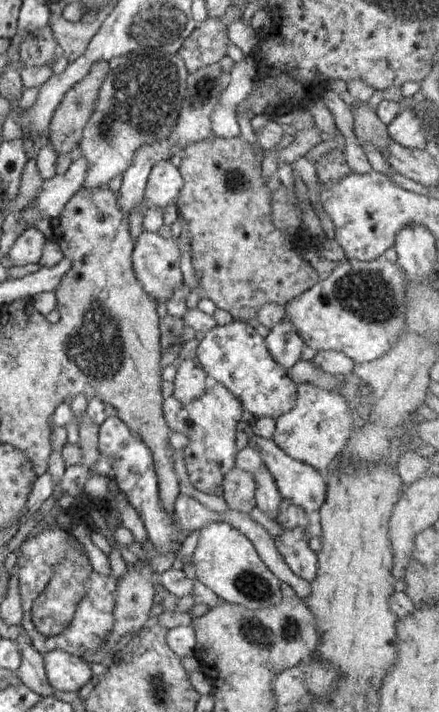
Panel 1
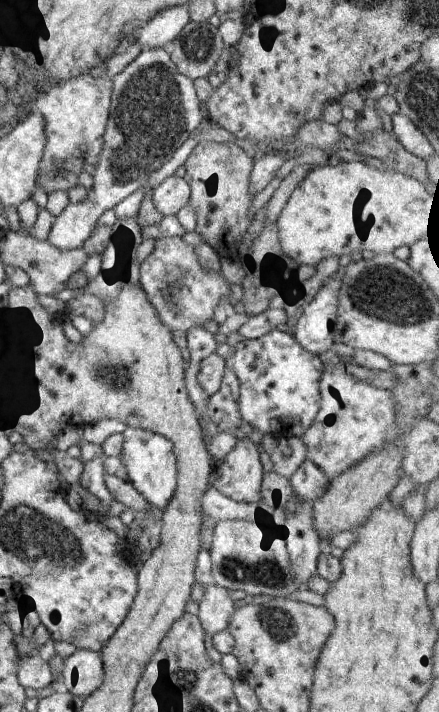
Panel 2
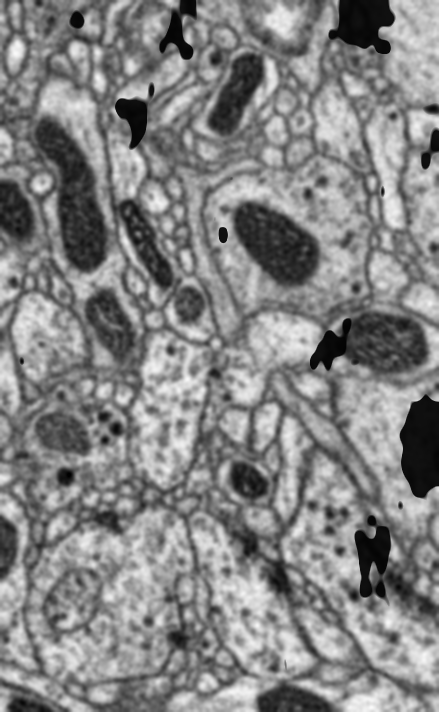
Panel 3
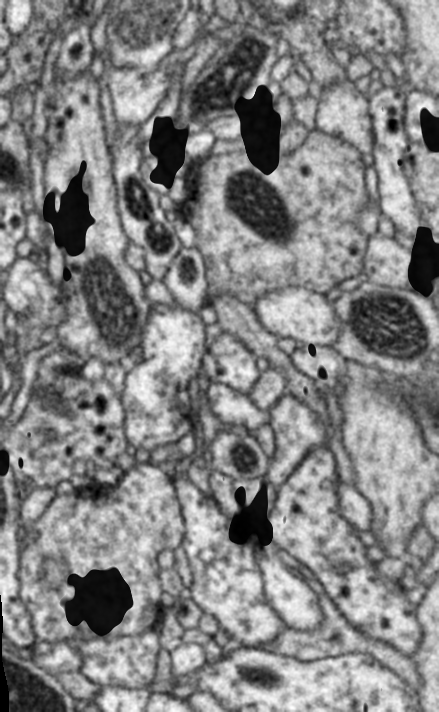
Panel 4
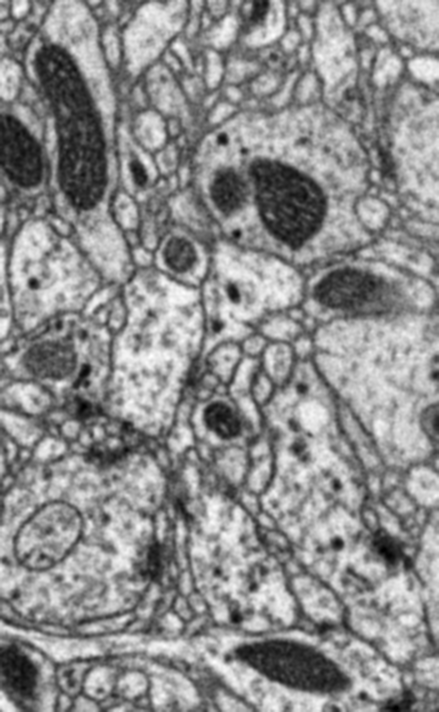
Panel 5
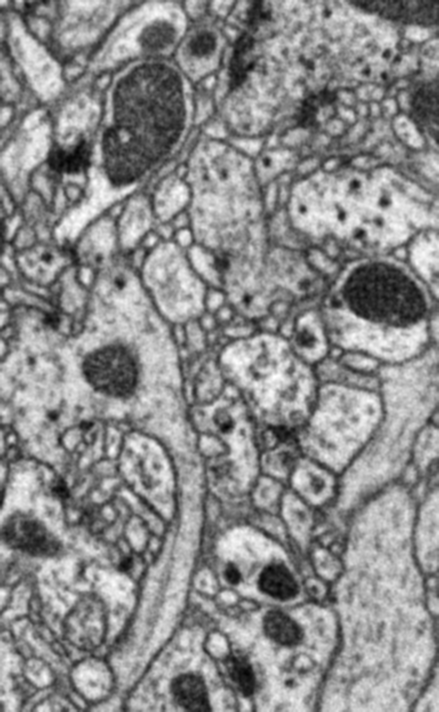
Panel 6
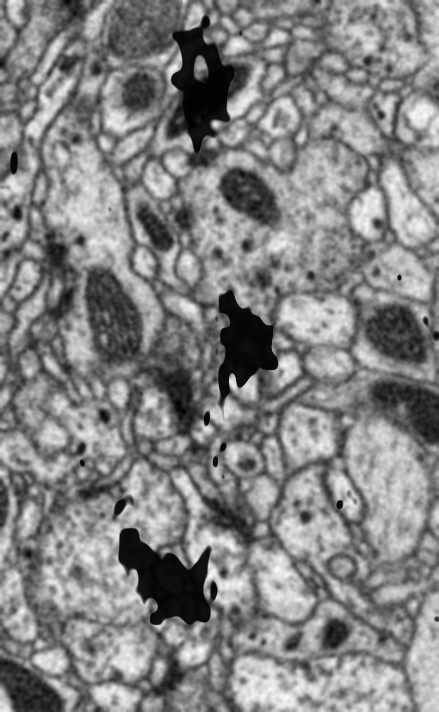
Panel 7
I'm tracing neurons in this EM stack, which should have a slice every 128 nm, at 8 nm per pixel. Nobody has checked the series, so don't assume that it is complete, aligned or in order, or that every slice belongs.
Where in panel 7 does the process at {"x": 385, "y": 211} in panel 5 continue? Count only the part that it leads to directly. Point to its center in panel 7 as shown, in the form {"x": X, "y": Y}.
{"x": 391, "y": 267}

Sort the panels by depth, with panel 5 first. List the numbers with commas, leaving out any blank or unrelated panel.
5, 3, 4, 7, 1, 6, 2

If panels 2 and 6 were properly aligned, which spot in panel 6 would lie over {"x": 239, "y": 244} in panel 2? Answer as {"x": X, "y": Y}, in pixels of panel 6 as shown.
{"x": 239, "y": 244}

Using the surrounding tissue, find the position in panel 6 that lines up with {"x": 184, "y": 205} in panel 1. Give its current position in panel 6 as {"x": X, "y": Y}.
{"x": 190, "y": 214}

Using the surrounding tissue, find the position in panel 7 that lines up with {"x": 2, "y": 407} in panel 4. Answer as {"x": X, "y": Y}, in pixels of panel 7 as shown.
{"x": 2, "y": 407}

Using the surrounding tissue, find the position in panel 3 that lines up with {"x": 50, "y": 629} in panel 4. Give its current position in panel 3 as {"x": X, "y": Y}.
{"x": 69, "y": 663}

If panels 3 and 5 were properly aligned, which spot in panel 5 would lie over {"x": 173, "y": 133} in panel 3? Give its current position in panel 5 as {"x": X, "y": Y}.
{"x": 177, "y": 73}

